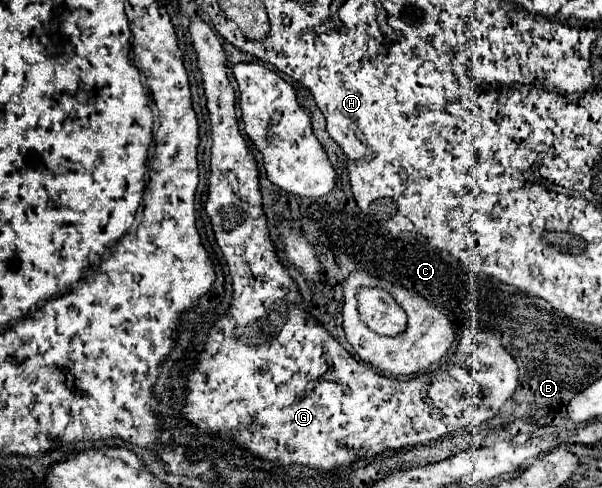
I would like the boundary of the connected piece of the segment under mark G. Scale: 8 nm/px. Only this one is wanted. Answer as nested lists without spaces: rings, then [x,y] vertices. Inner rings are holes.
[[[200,16],[190,18],[188,32],[192,38],[192,48],[198,56],[198,70],[202,74],[206,108],[210,112],[210,132],[214,140],[208,202],[204,208],[210,216],[216,244],[222,250],[232,276],[232,302],[228,312],[220,316],[214,326],[210,326],[196,362],[186,372],[184,406],[180,416],[206,434],[218,436],[220,432],[228,432],[234,436],[236,444],[260,460],[282,466],[298,464],[318,472],[344,470],[360,458],[434,442],[456,430],[472,424],[480,426],[482,422],[492,420],[512,398],[518,386],[518,366],[494,334],[464,327],[456,356],[444,372],[434,372],[412,380],[396,380],[386,378],[354,360],[326,328],[322,328],[304,308],[298,308],[302,298],[296,282],[276,260],[274,246],[268,238],[267,219],[258,190],[258,166],[238,130],[234,112],[236,94],[226,76],[224,48],[216,32]]]

